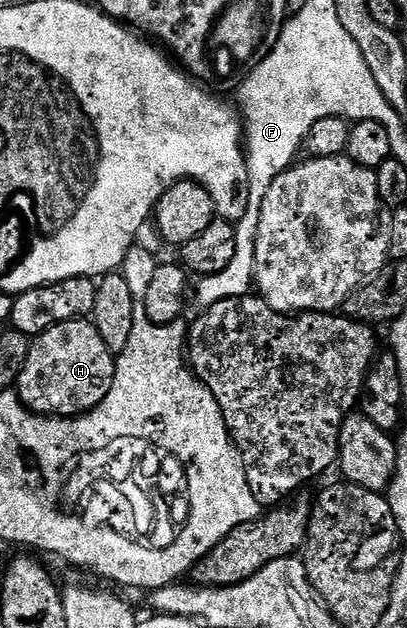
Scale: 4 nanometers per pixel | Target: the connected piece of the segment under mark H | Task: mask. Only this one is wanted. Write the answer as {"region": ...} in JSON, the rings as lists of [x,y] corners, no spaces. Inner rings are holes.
{"region":[[[90,320],[62,322],[51,326],[31,343],[25,368],[21,368],[17,383],[19,399],[34,414],[75,418],[97,408],[97,404],[109,396],[109,388],[113,388],[115,359],[116,355],[105,348],[101,332],[97,332]]]}

